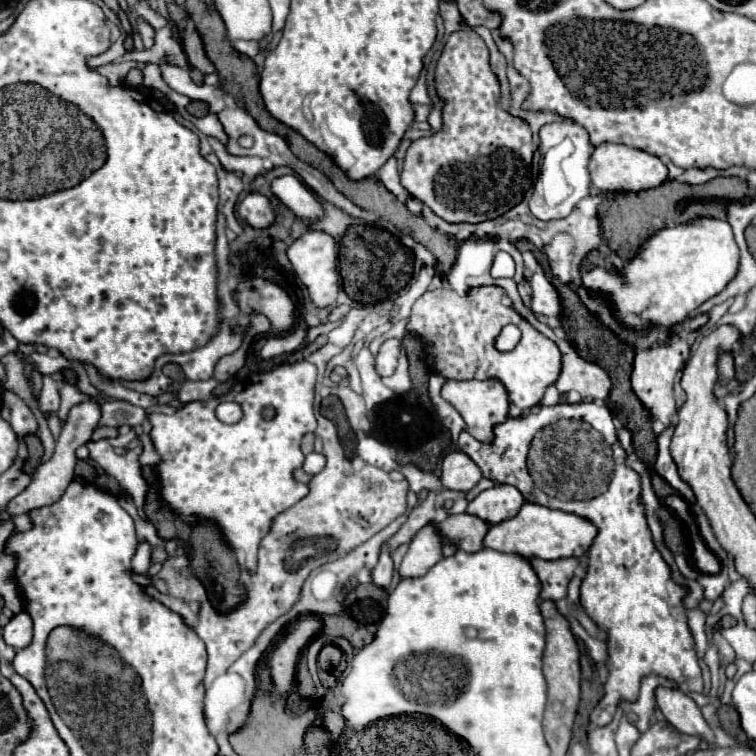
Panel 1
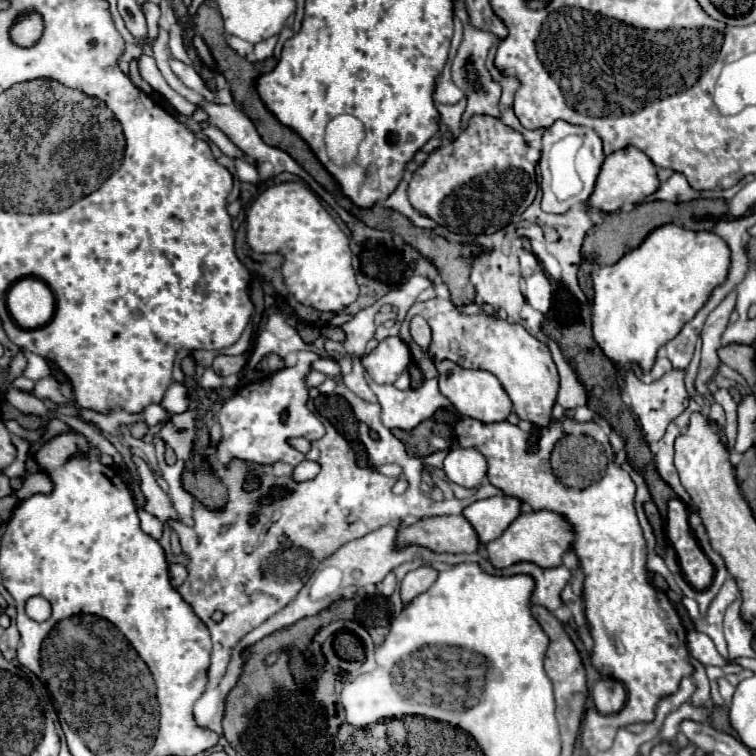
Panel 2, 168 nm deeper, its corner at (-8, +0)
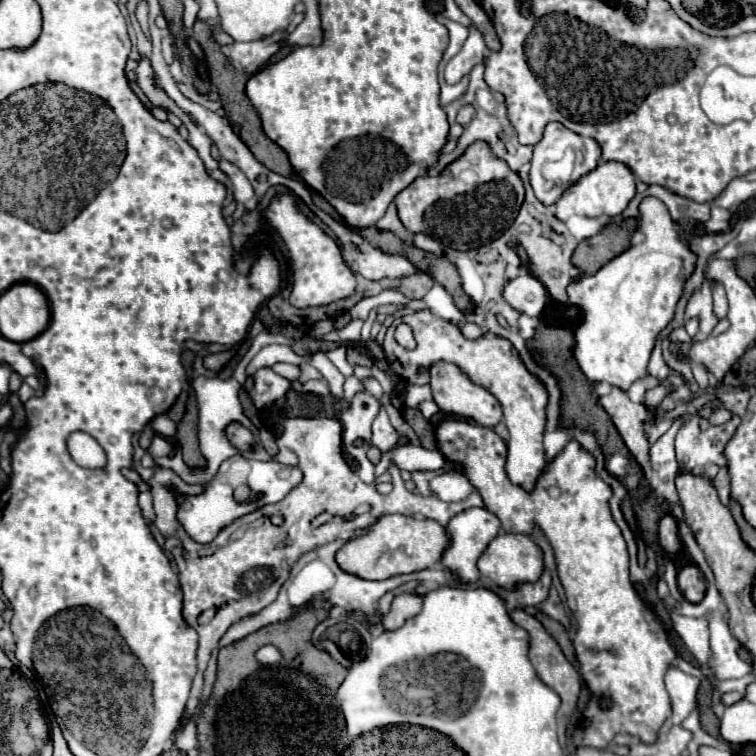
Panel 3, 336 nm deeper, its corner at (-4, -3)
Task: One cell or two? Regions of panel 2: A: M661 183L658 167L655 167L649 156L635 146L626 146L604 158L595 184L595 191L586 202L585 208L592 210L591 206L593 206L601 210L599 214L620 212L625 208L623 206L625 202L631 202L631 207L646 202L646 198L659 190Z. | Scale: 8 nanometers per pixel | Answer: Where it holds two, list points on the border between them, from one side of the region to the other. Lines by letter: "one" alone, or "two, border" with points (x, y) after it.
A: one

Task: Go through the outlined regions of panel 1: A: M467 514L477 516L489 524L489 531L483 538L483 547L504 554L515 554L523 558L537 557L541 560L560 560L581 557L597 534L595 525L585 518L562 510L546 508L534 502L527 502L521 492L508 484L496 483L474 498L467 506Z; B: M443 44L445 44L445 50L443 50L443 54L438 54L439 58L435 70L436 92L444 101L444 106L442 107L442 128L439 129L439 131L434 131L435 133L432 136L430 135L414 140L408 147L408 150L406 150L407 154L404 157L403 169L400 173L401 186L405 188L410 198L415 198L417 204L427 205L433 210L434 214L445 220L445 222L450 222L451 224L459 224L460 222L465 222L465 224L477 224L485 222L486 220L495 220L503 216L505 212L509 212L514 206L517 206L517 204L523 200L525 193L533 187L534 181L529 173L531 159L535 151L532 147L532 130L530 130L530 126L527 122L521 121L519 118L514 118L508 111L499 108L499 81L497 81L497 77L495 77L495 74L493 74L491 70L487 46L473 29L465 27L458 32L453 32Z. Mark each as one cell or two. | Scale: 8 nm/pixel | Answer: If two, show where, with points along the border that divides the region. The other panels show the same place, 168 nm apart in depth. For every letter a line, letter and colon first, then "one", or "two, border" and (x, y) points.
A: two, border (526, 501), (515, 515), (490, 527)
B: one

